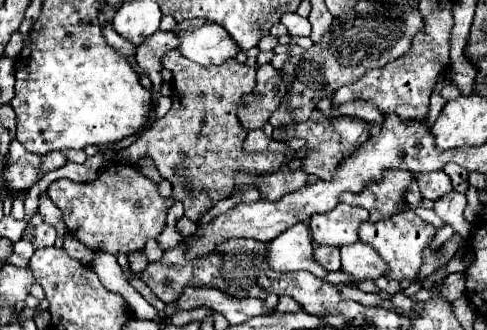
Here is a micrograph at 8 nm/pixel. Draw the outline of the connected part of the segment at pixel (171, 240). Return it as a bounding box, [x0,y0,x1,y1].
[159,229,183,251]

